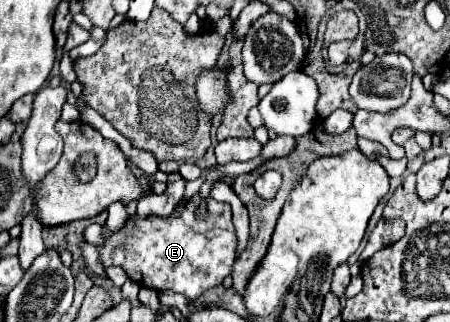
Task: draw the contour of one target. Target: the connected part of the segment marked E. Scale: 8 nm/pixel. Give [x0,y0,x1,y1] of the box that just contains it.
[97,194,237,300]

